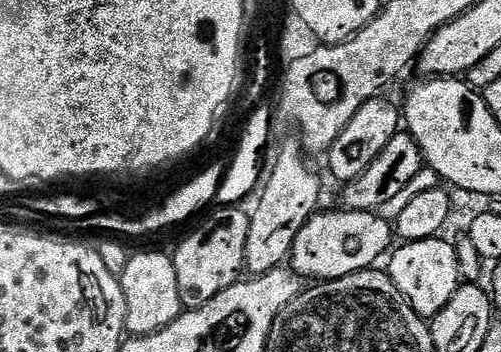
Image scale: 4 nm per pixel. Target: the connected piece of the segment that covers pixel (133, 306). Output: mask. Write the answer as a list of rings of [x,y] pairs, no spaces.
[[[161,251],[130,254],[127,269],[123,269],[119,278],[125,298],[125,330],[130,336],[150,335],[181,316],[179,281],[175,281],[175,265],[168,254]]]

